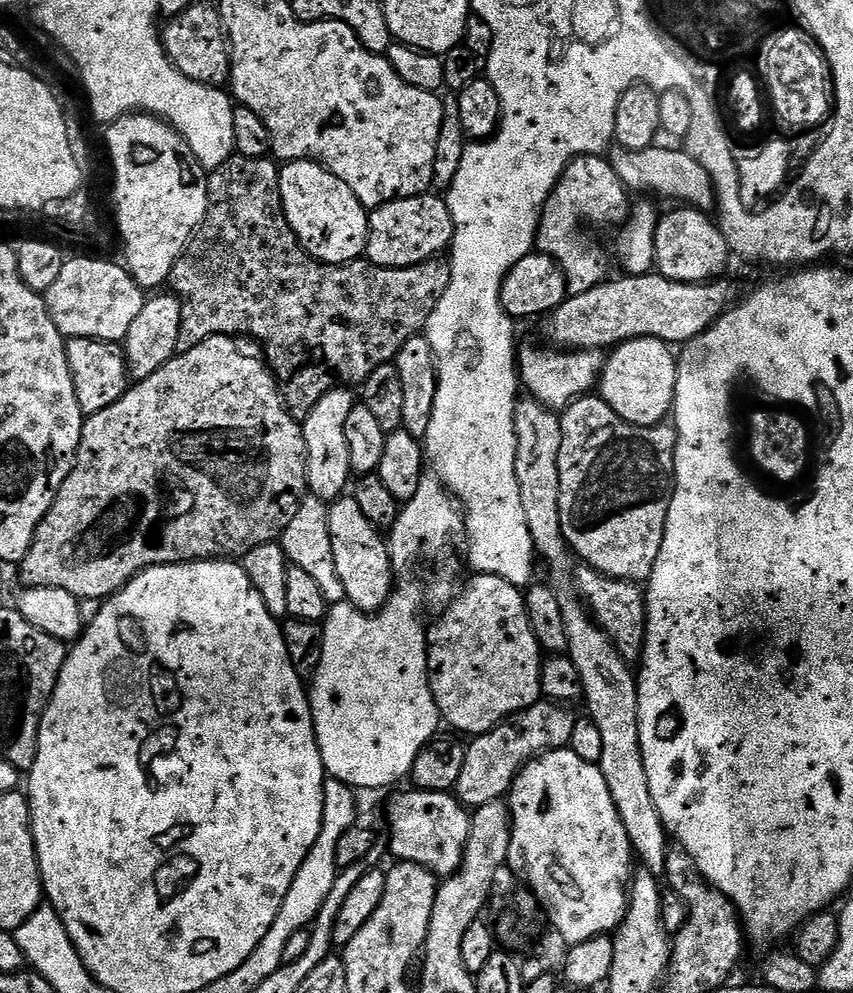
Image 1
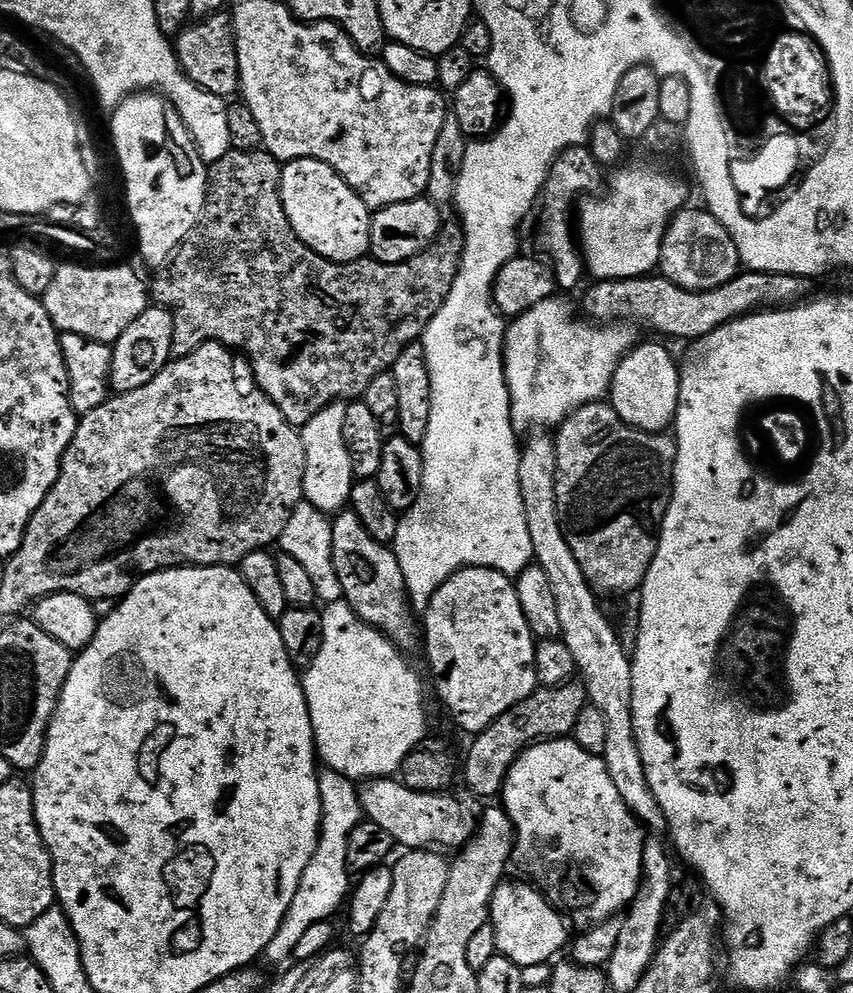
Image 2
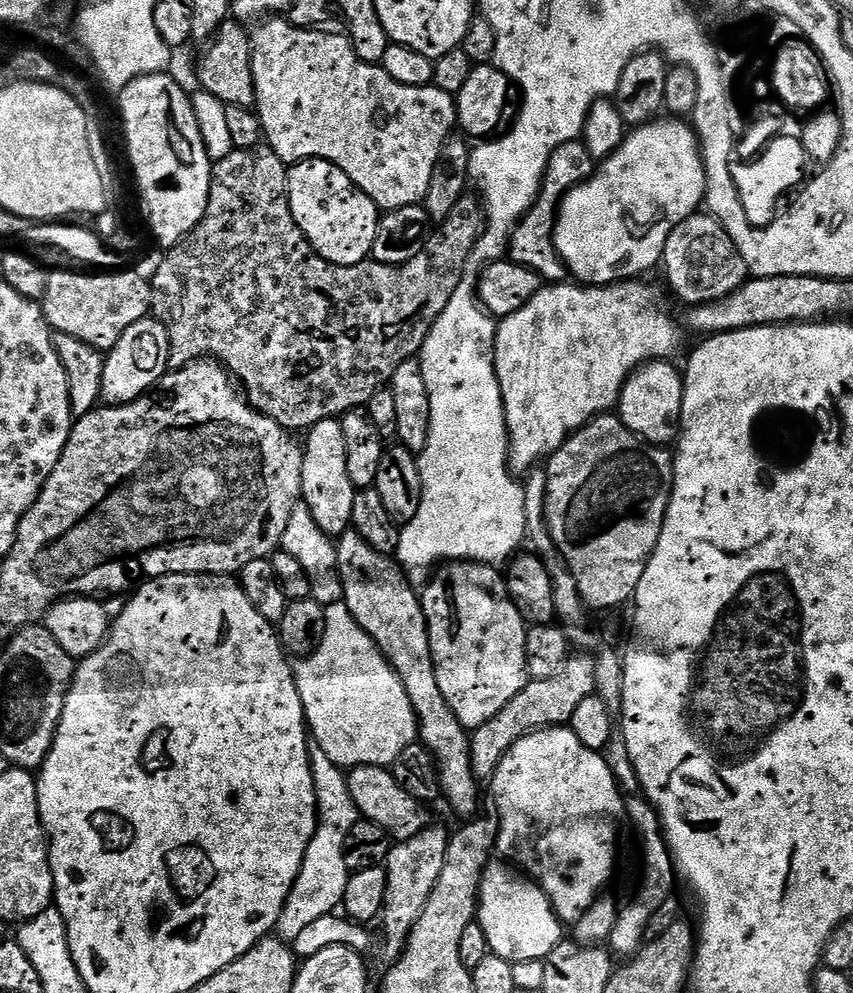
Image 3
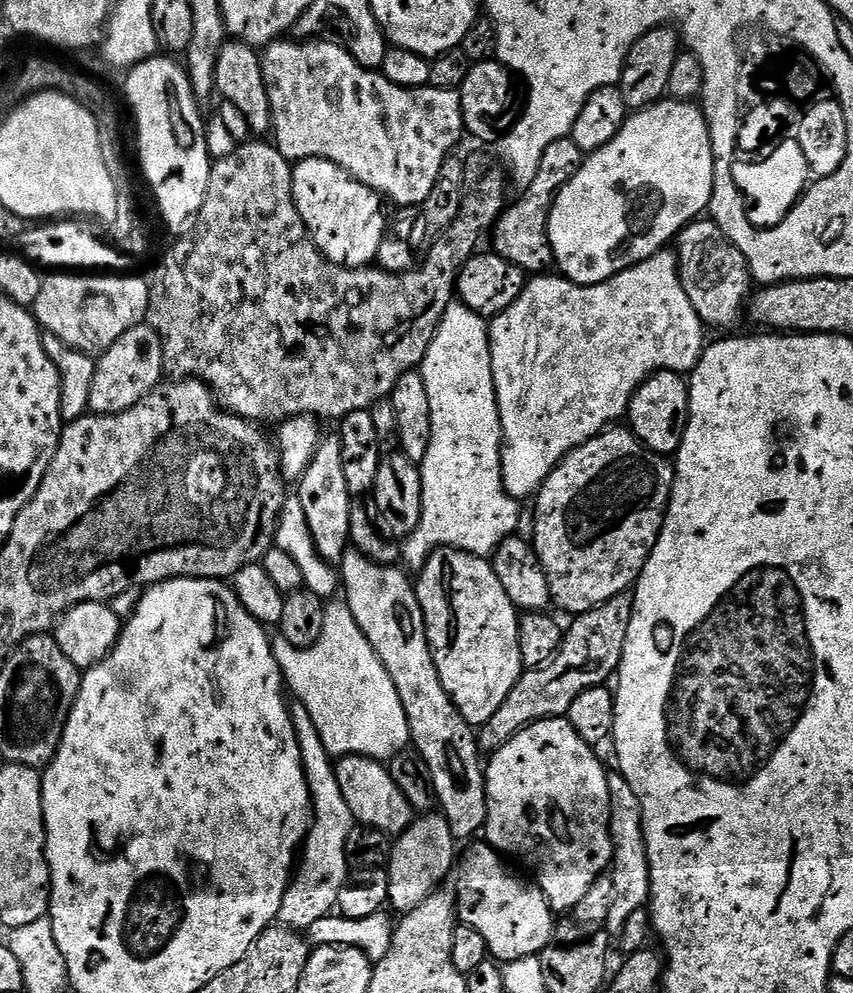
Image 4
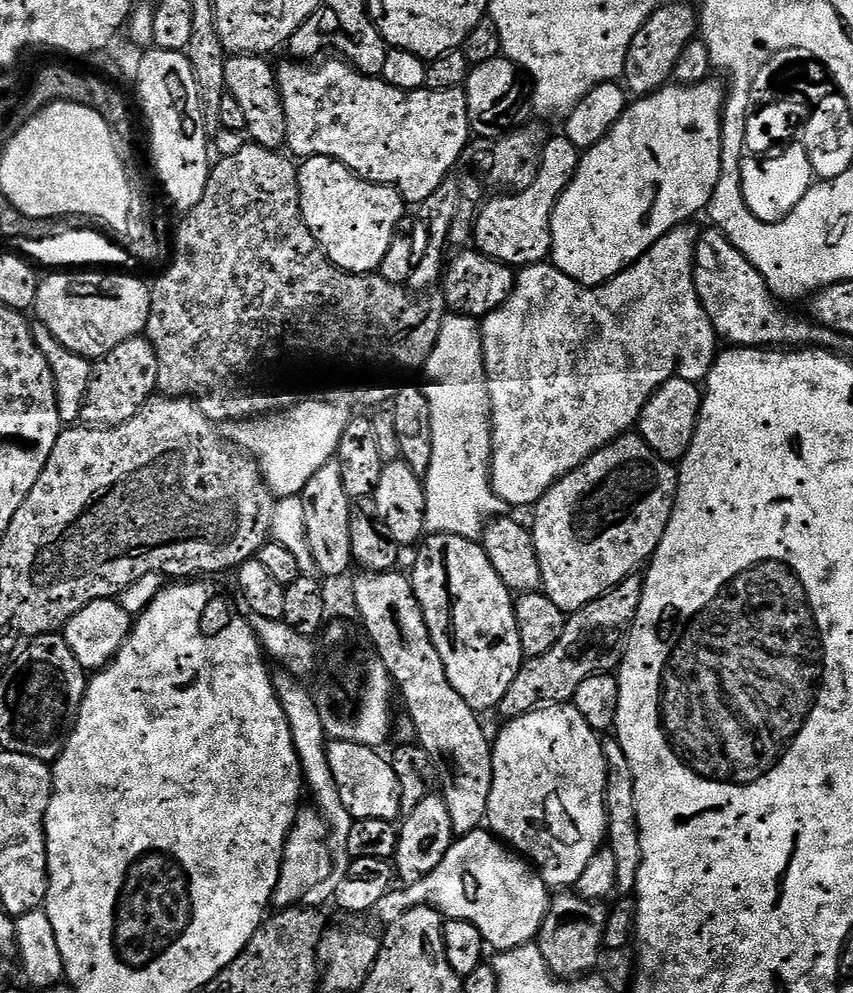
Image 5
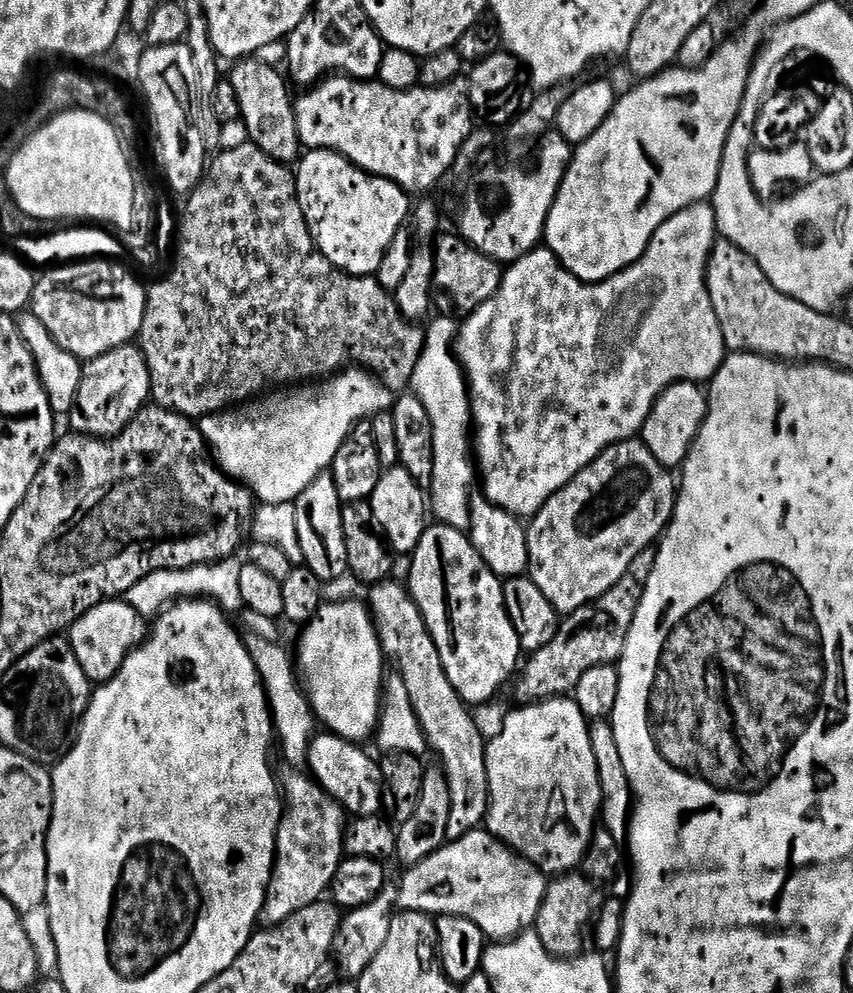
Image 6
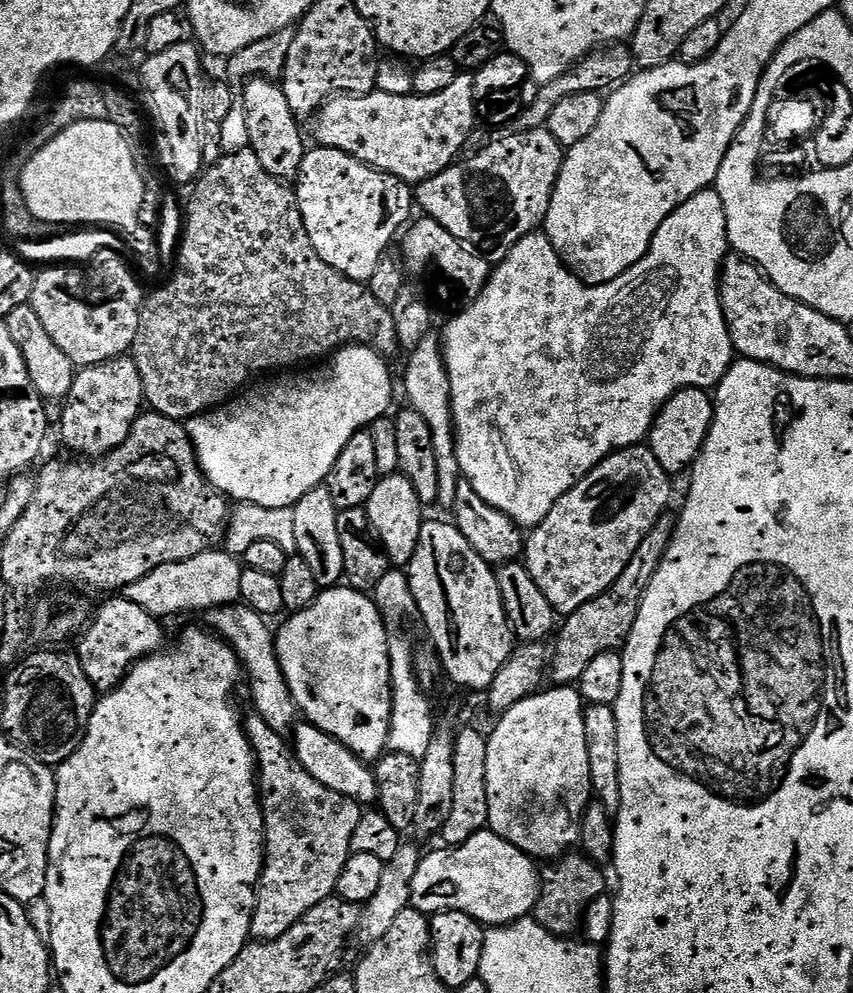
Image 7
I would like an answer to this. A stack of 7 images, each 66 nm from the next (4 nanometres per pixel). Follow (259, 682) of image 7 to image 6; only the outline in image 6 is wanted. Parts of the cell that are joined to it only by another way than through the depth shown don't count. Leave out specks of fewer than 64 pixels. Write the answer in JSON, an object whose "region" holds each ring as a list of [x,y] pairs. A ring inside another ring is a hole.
{"region":[[[251,634],[244,636],[244,645],[250,650],[250,658],[254,658],[254,666],[258,666],[260,680],[264,683],[279,751],[280,748],[284,751],[285,758],[292,766],[307,765],[312,737],[318,732],[318,721],[316,713],[312,711],[312,703],[308,701],[301,685],[293,653],[287,652],[276,640],[267,640]]]}

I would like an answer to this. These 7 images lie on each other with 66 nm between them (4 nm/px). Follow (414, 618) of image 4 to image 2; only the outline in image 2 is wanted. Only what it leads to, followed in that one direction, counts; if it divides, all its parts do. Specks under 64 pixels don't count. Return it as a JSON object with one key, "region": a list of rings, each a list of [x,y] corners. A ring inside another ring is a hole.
{"region":[[[351,510],[335,513],[332,533],[334,570],[338,570],[338,582],[342,582],[344,603],[352,607],[359,620],[365,620],[371,628],[377,628],[384,633],[397,648],[408,650],[412,639],[415,636],[417,639],[418,620],[412,605],[408,603],[402,566],[398,566],[398,558],[391,547],[370,538],[370,530],[362,526],[358,514]]]}

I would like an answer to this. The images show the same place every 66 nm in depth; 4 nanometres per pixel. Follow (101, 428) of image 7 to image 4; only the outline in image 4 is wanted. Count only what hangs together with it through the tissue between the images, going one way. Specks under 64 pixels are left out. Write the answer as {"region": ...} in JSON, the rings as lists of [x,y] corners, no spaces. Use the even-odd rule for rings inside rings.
{"region":[[[146,322],[126,330],[110,350],[99,353],[94,370],[94,383],[90,386],[88,412],[98,416],[113,416],[119,412],[130,410],[150,390],[161,383],[164,376],[164,355],[162,354],[162,338]]]}

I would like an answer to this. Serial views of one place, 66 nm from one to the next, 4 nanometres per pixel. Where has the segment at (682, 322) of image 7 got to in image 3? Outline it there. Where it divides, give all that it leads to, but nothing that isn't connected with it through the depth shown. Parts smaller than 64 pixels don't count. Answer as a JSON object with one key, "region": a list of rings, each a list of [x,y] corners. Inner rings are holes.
{"region":[[[629,278],[614,284],[603,286],[581,286],[576,282],[552,282],[547,286],[541,286],[538,294],[522,306],[514,314],[503,317],[496,326],[496,373],[498,374],[498,386],[502,390],[504,399],[504,413],[506,414],[506,426],[508,427],[508,455],[510,467],[513,473],[527,474],[533,471],[539,462],[547,461],[561,446],[568,441],[573,432],[584,427],[592,421],[593,416],[608,414],[619,405],[620,392],[626,381],[631,380],[640,365],[654,360],[668,360],[680,348],[680,328],[672,321],[666,305],[660,301],[660,292],[652,284],[647,284],[644,278]]]}

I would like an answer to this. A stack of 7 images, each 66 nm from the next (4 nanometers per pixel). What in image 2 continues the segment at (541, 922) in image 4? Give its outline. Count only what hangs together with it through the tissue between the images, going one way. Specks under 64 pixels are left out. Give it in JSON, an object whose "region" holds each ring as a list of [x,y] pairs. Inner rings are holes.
{"region":[[[501,881],[492,896],[489,919],[492,928],[495,930],[497,953],[504,955],[523,969],[536,965],[543,967],[552,956],[556,955],[563,947],[565,949],[570,940],[570,935],[568,936],[570,930],[565,919],[555,908],[548,904],[547,897],[539,889],[534,890],[532,887],[520,882]]]}

